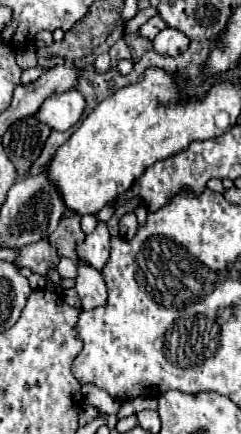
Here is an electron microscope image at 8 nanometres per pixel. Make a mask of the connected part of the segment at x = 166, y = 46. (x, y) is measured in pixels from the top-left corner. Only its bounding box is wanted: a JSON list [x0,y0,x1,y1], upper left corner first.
[153,27,189,57]

